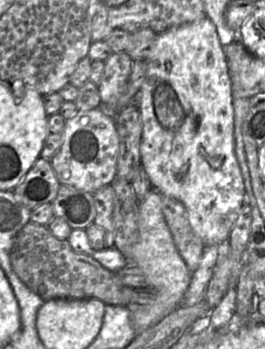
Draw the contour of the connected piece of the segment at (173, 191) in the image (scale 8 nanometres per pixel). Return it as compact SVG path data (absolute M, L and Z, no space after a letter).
M204 17L193 23L173 27L159 33L154 48L146 62L146 77L136 95L136 105L139 108L142 122L142 139L140 146L141 166L150 179L152 190L156 190L162 196L169 196L182 202L187 211L192 229L202 239L205 246L219 245L222 242L229 243L230 232L234 228L240 210L245 204L245 186L240 166L235 155L232 84L224 47L220 43L215 24L208 17Z

